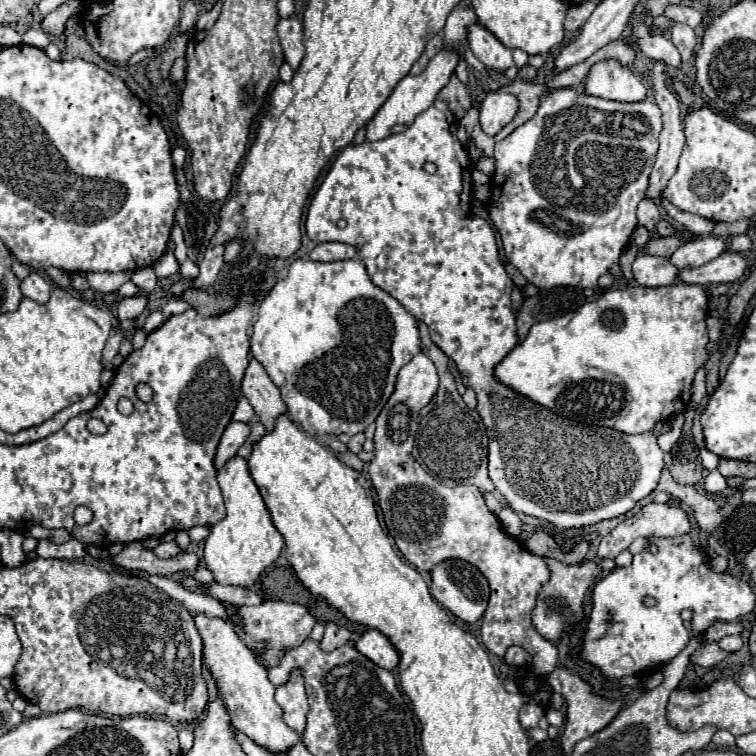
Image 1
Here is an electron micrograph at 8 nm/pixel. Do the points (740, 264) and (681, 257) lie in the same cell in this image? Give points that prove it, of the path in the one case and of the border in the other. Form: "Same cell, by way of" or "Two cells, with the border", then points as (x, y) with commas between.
Two cells, with the border (681, 269), (699, 268), (708, 262), (712, 262), (712, 260), (716, 260), (728, 248)

